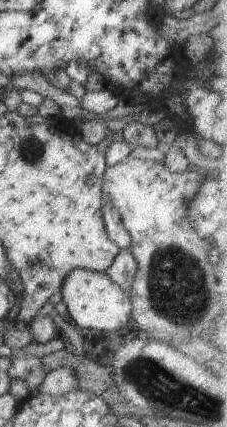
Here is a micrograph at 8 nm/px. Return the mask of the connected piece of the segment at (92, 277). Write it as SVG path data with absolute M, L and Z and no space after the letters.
M83 268L71 270L63 280L60 292L67 306L67 314L79 330L91 328L107 334L117 332L123 326L127 327L127 322L131 320L132 306L129 294L123 292L123 288L119 288L105 273Z

